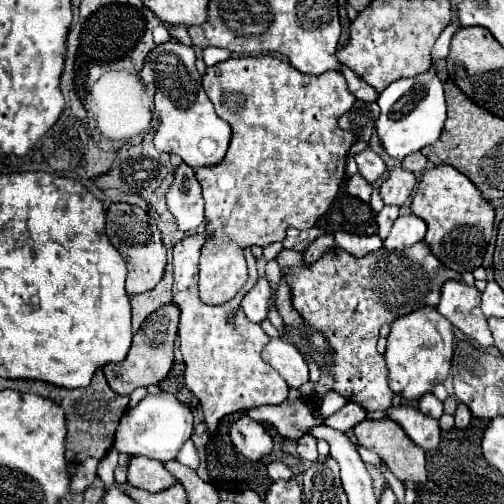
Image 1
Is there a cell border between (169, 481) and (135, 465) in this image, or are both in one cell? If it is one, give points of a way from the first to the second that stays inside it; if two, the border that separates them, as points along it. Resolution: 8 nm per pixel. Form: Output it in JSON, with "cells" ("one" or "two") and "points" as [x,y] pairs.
{"cells":"one","points":[[153,467]]}

